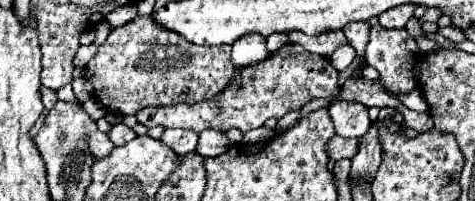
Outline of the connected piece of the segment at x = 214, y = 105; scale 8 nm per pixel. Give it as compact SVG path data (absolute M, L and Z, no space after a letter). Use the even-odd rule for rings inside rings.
M283 45L279 51L271 53L265 61L243 67L241 71L241 85L231 81L219 95L209 101L193 103L193 105L163 105L163 107L145 107L135 117L145 127L179 127L191 129L201 133L203 129L215 131L229 131L239 129L241 133L249 129L257 129L265 123L265 119L281 119L289 111L301 109L305 103L317 97L337 99L339 85L337 85L337 69L329 63L327 57L307 53L301 45Z

